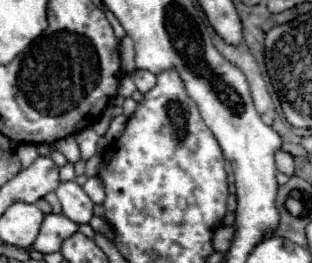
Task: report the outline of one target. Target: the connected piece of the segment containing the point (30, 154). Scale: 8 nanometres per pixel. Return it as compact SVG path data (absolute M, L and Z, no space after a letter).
M30 143L18 145L16 153L18 153L20 161L22 161L22 169L26 169L28 165L32 165L32 161L36 161L36 157L38 157L38 149L34 145L30 145Z

